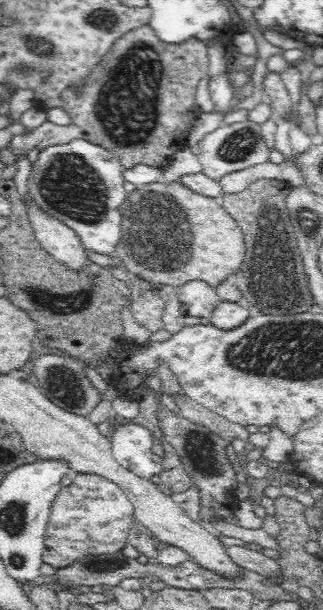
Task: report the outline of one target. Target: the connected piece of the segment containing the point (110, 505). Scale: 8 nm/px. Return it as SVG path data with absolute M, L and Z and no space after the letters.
M74 474L72 475L72 483L69 486L61 487L53 497L49 507L49 514L45 525L44 534L44 551L42 554L42 562L51 565L54 568L61 568L61 566L67 566L69 562L73 562L75 558L80 557L85 554L117 554L121 551L122 547L126 544L127 534L129 533L129 528L133 526L134 520L132 516L132 510L130 502L126 499L126 496L120 491L121 488L101 478L100 476L95 476L94 474Z

